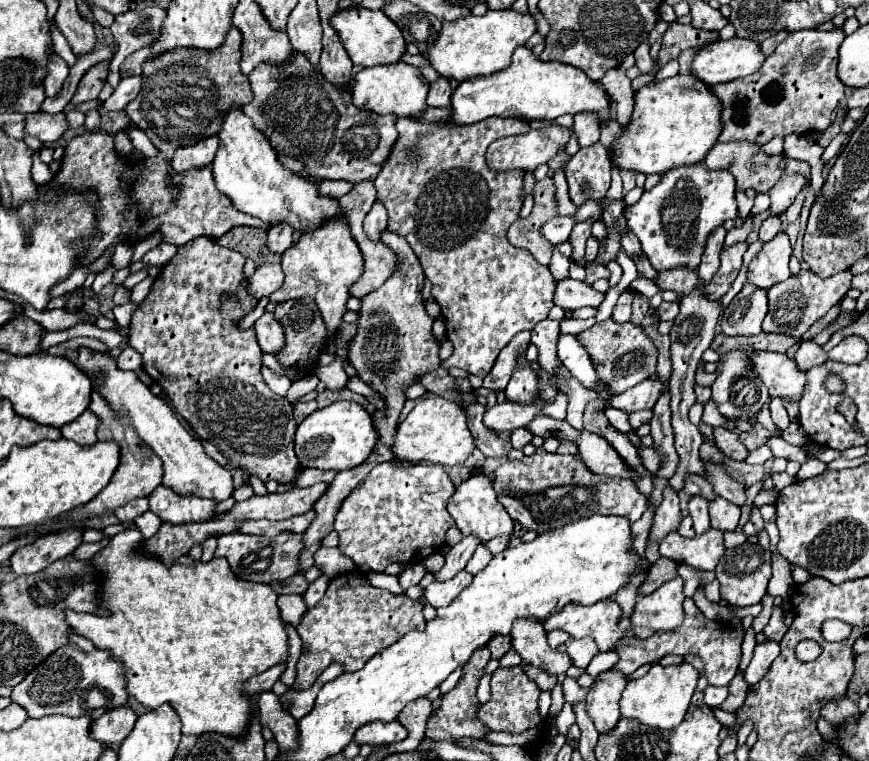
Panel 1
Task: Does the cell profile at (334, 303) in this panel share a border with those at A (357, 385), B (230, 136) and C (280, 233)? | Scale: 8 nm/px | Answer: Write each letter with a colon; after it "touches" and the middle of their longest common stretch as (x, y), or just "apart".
A: apart
B: touches (321, 227)
C: touches (289, 246)

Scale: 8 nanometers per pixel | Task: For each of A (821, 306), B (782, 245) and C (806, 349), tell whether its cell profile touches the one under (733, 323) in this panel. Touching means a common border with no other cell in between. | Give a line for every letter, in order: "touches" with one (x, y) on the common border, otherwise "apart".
A: touches (767, 310)
B: touches (756, 285)
C: apart

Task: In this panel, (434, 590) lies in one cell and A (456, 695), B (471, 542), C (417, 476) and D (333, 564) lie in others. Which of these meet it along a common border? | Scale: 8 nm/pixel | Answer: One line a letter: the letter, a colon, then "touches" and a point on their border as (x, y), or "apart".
A: apart
B: touches (450, 577)
C: apart
D: apart

